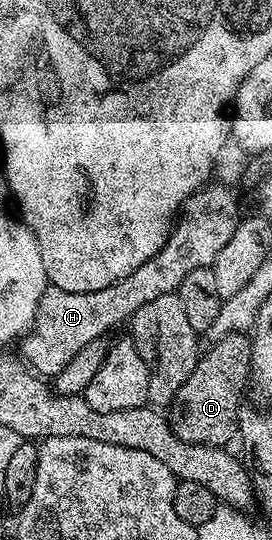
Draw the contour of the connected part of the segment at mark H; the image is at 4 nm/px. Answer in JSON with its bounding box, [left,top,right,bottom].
[19,184,242,379]

